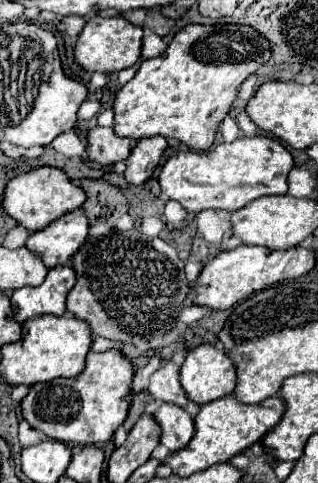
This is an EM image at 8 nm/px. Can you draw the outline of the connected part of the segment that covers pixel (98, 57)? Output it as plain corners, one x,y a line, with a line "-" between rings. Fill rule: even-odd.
95,16
87,20
83,32
79,34
77,46
75,46
75,62
83,66
83,70
89,72
119,72
125,68
131,68
141,58
141,44
143,44
143,28
127,22
123,16
115,18
103,18

